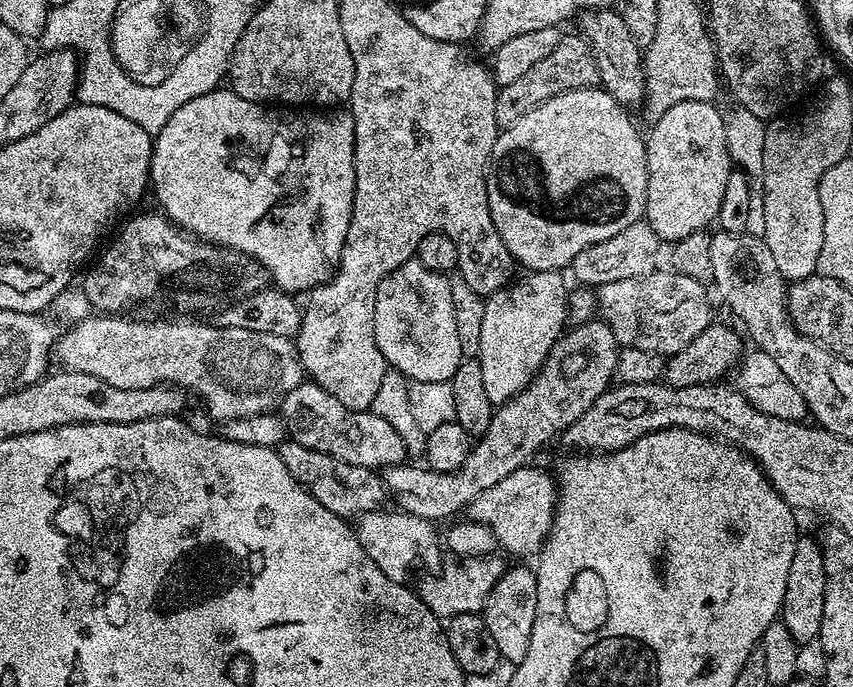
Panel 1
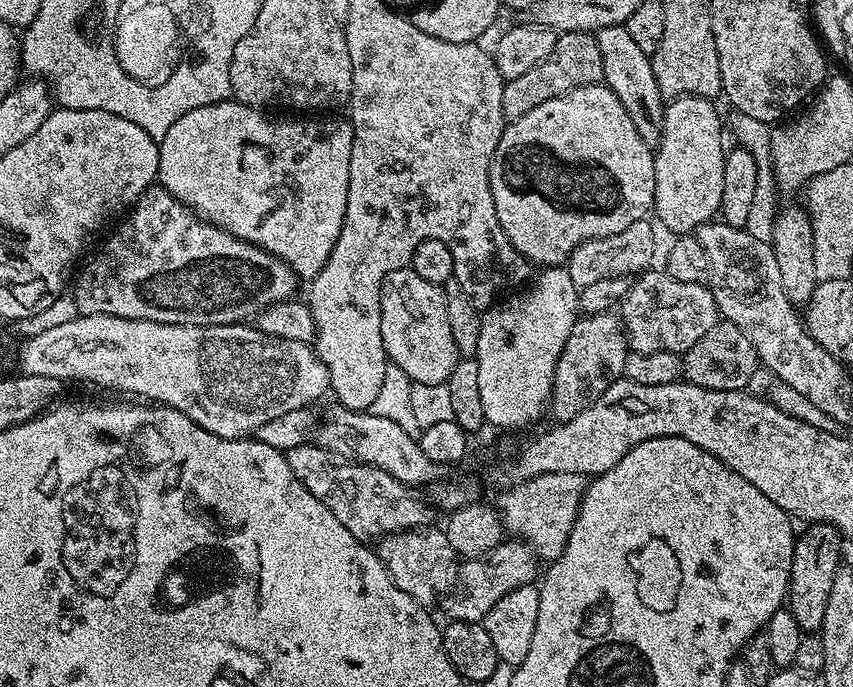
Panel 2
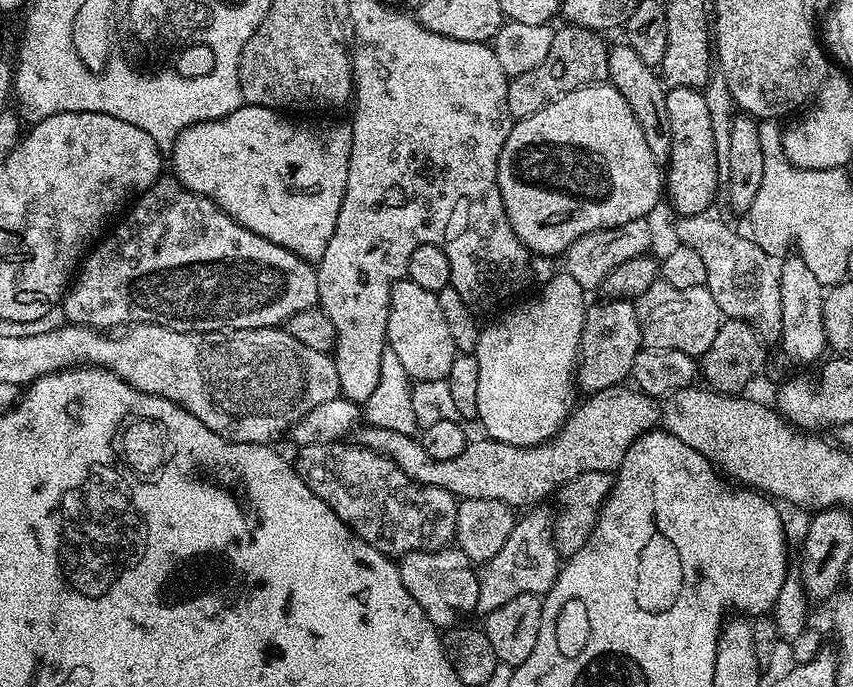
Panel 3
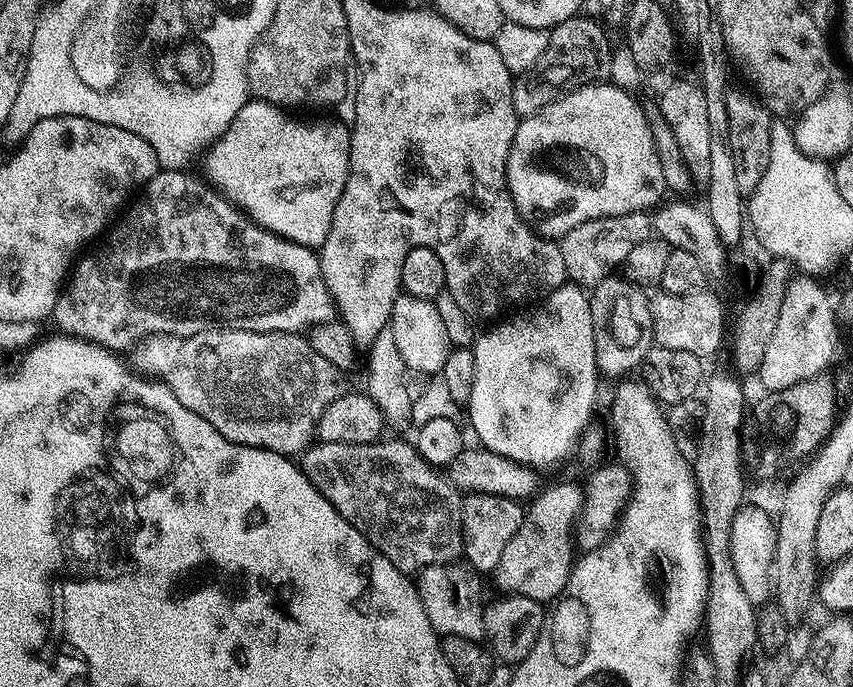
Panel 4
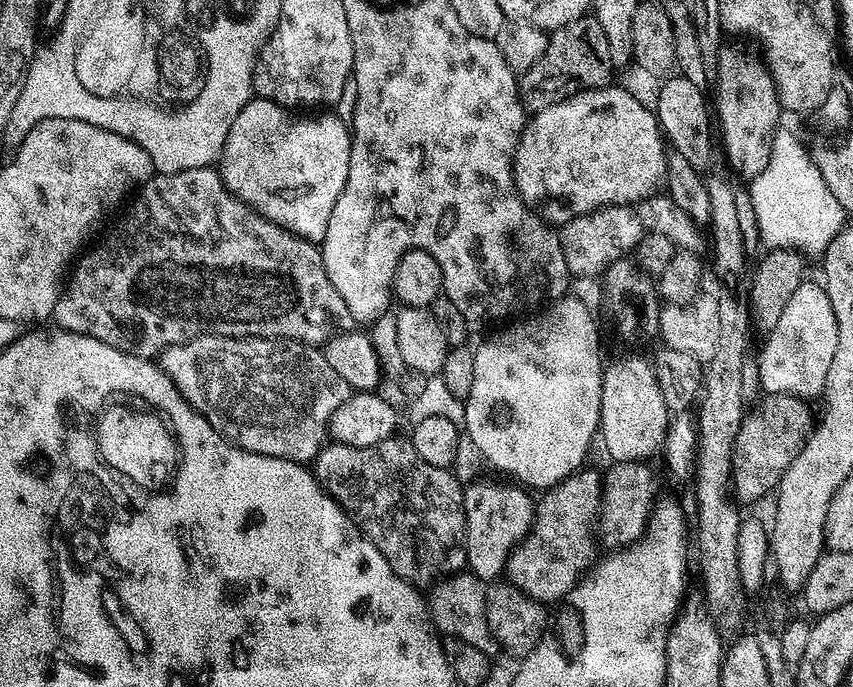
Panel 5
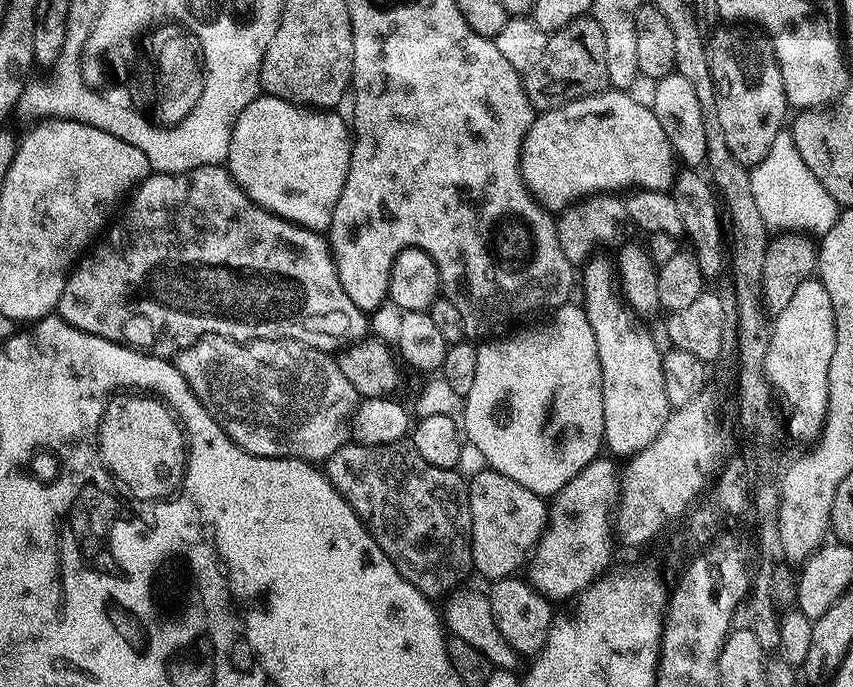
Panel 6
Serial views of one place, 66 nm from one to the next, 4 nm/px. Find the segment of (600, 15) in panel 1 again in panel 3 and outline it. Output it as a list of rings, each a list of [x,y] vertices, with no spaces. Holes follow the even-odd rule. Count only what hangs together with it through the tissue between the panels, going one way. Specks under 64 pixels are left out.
[[[627,42],[613,43],[608,50],[608,80],[612,87],[626,98],[626,106],[634,110],[634,118],[638,118],[638,126],[642,126],[642,135],[646,137],[646,146],[650,154],[661,165],[667,165],[672,145],[672,131],[670,130],[670,114],[666,114],[666,85],[658,75],[653,65],[642,62]]]

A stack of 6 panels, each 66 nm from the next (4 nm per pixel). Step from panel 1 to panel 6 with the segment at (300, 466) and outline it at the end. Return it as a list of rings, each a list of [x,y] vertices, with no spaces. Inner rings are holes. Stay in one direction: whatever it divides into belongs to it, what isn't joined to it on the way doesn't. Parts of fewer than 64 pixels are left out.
[[[346,442],[323,465],[322,471],[338,494],[352,507],[354,514],[368,527],[382,554],[394,562],[398,574],[406,578],[424,596],[443,597],[448,586],[456,586],[472,567],[472,523],[468,505],[468,486],[459,471],[430,466],[411,443],[357,444]]]

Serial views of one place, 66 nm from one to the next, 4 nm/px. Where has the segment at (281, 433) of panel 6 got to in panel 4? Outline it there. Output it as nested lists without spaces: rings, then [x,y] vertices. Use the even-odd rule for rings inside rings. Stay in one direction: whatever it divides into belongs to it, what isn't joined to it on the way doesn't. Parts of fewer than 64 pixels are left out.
[[[215,328],[193,336],[150,336],[135,352],[137,373],[165,384],[186,410],[194,410],[194,414],[206,418],[218,434],[235,444],[265,448],[289,458],[309,447],[308,435],[311,437],[315,433],[322,410],[342,394],[341,369],[326,362],[326,358],[322,358],[303,335],[294,332]]]

